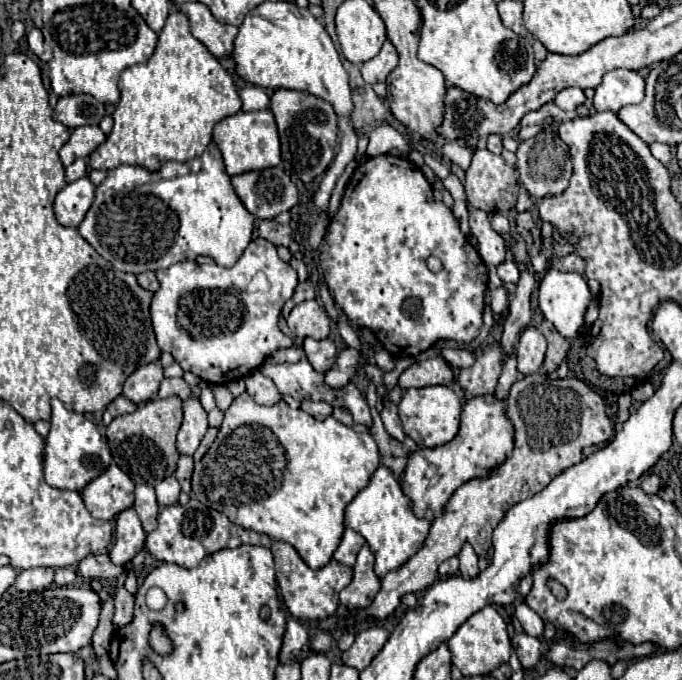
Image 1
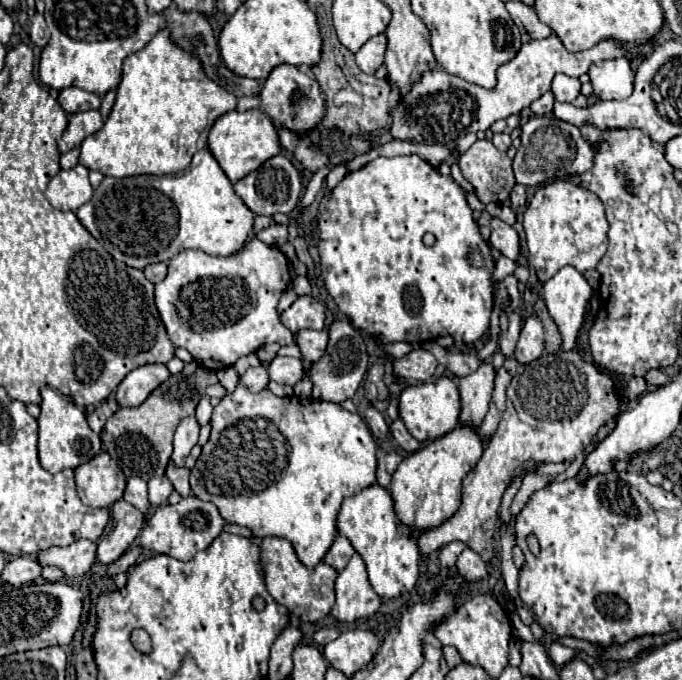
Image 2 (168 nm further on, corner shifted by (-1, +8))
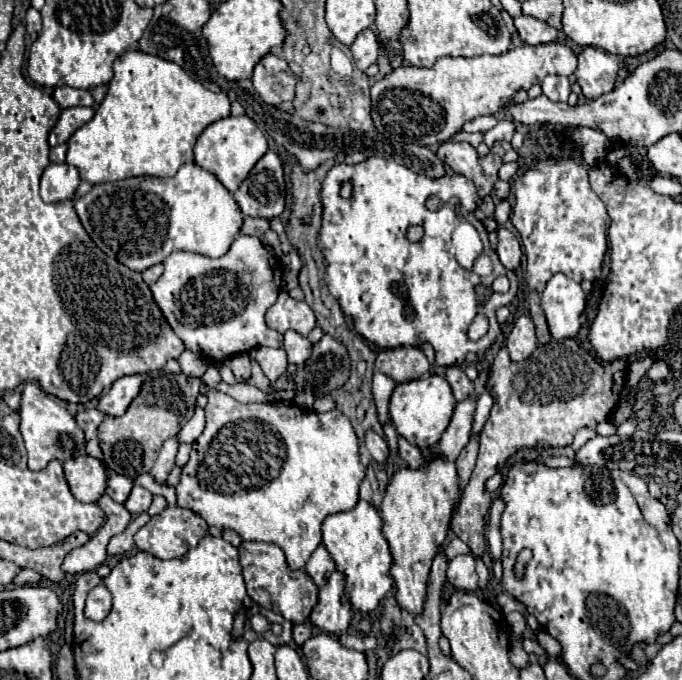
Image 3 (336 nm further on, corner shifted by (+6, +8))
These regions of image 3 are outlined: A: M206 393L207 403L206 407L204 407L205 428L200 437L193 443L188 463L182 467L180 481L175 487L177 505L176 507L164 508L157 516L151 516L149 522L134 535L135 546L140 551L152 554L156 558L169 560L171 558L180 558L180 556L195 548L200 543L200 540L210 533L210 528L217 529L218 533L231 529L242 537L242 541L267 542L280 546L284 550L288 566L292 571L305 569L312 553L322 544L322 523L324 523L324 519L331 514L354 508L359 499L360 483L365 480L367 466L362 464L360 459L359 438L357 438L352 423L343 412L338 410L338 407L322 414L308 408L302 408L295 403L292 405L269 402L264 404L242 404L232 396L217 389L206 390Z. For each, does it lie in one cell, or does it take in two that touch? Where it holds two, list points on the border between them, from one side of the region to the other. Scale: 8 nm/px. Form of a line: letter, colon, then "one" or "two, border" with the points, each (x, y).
A: two, border (176, 505), (193, 509), (210, 527)

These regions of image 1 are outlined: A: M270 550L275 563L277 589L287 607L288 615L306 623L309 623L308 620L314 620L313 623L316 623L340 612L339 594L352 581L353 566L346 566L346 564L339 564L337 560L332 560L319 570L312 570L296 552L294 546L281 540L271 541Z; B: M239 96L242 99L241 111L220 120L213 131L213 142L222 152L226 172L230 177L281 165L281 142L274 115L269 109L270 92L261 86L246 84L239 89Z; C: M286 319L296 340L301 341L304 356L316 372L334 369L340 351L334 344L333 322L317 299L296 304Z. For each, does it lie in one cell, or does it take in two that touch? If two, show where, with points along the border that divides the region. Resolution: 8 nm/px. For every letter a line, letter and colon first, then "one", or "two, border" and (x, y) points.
A: one
B: two, border (268, 108), (254, 109), (241, 111)
C: two, border (331, 336), (329, 335), (323, 339), (315, 339), (309, 336), (300, 340)

